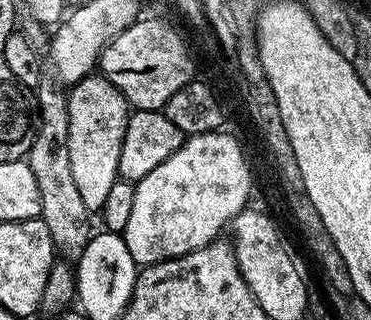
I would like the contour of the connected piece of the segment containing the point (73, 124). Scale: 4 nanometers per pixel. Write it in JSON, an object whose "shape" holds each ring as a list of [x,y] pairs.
{"shape":[[[86,76],[72,83],[68,91],[70,128],[67,149],[71,158],[71,171],[80,199],[90,212],[100,212],[103,200],[111,193],[111,184],[119,180],[119,156],[129,123],[131,107],[124,96],[103,76]]]}

